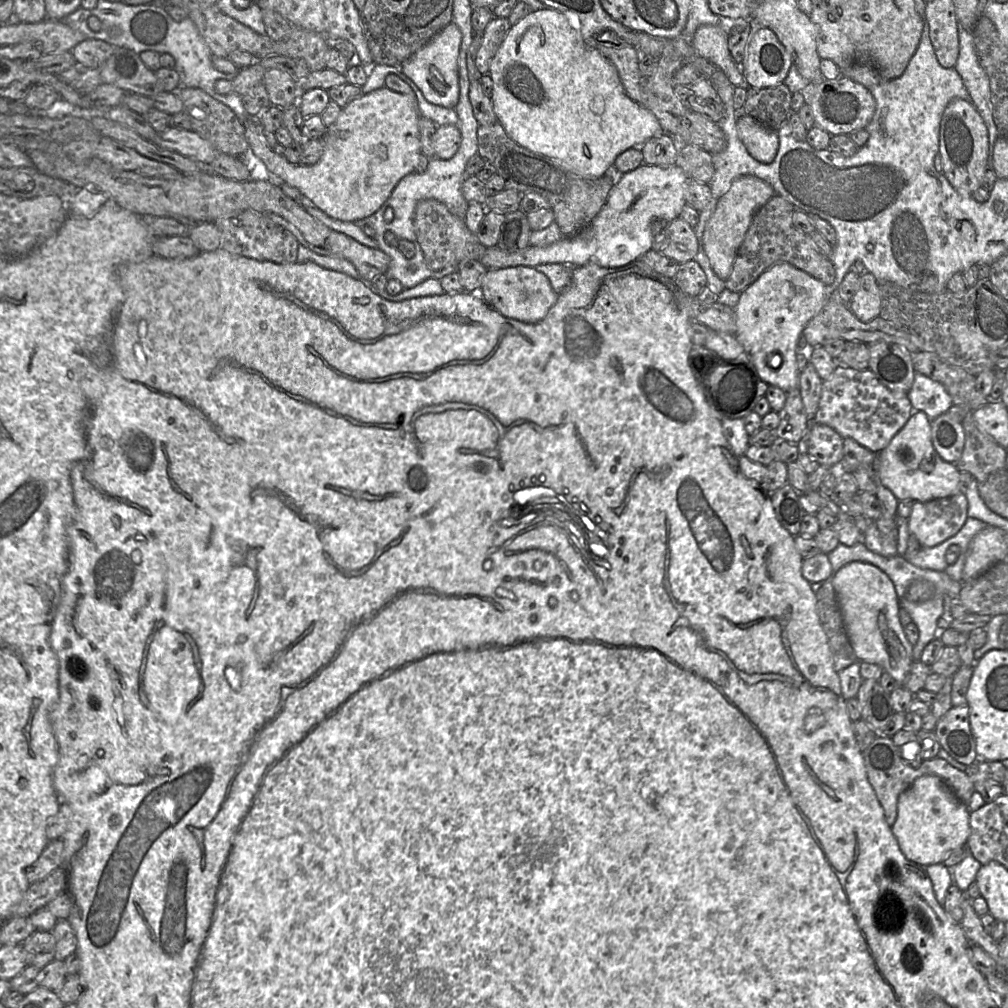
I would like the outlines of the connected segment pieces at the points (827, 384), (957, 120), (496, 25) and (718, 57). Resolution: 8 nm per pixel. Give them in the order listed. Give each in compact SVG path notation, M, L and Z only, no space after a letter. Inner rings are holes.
M837 365L830 377L823 381L821 397L813 423L824 424L834 429L842 438L851 438L861 446L878 454L890 443L892 438L903 428L913 413L908 393L891 391L877 379L868 368L855 370Z
M954 99L945 108L939 127L939 157L943 175L963 196L971 196L981 185L989 164L987 126L971 101Z
M493 18L482 35L481 45L475 57L475 64L481 74L489 71L491 61L511 28L507 18Z
M721 25L699 26L690 43L700 56L723 71L735 87L750 87L731 56L728 34Z

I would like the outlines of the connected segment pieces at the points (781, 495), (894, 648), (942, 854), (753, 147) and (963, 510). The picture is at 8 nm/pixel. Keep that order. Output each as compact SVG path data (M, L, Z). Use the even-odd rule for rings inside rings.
M786 484L771 493L771 502L781 525L792 535L800 534L803 517L807 514L800 503L800 493Z
M861 561L843 566L832 577L845 630L858 661L878 664L902 686L910 672L913 645L899 619L899 598L892 580L878 567Z
M923 775L899 796L897 818L891 829L907 859L922 866L943 863L955 849L967 843L970 813L940 777Z
M744 113L738 114L736 125L738 137L753 158L762 163L774 161L779 148L777 130Z
M964 493L914 502L908 517L908 529L921 547L934 547L954 536L968 519L968 501Z

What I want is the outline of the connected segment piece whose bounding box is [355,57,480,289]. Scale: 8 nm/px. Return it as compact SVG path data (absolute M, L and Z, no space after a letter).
M458 58L459 72L459 99L454 107L458 115L458 127L461 132L461 144L456 154L448 159L437 157L429 160L425 172L416 171L405 176L397 184L387 201L371 216L355 222L360 227L369 225L374 228L374 240L378 248L390 257L390 264L385 273L387 279L398 280L404 288L412 288L417 284L432 278L440 280L446 275L457 272L458 266L449 265L439 271L431 270L426 262L421 247L416 239L413 220L416 204L422 199L436 199L444 203L447 208L460 219L465 218L468 202L462 193L462 182L466 177L465 167L468 160L478 151L477 130L479 123L474 117L472 105L469 100L470 80L468 76L467 61Z

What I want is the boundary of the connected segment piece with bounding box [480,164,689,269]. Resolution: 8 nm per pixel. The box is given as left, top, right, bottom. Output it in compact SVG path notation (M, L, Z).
M641 164L619 177L601 211L578 234L563 237L549 246L529 245L513 253L507 253L493 246L480 257L480 262L487 269L519 265L536 267L546 263L570 266L581 266L587 263L595 263L603 267L626 266L653 249L658 226L680 216L682 208L687 203L685 190L688 179L677 164L668 167Z

